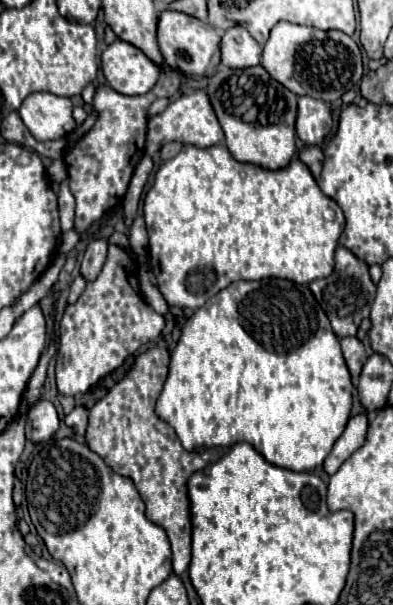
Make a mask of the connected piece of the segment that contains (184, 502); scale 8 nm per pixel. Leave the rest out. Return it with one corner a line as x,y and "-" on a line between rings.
153,347
153,349
145,351
143,355
139,355
135,359
133,367
125,373
125,377
119,383
115,383
109,389
109,393
103,399
99,399
93,405
93,409
89,411
85,441
87,441
89,449
95,451
115,473
129,477
135,483
135,487
139,489
139,493
147,505
147,517
167,531
167,537
171,541
171,551
173,551
173,573
181,575
183,571
187,571
189,561
191,561
191,517
189,517
187,477
191,477
193,471
199,471
211,463
215,463
223,455
223,449
211,447
211,449
203,449
201,453
197,453
197,451
187,453
181,447
175,431
155,415
155,401
163,389
167,371
169,371
169,351
167,349

